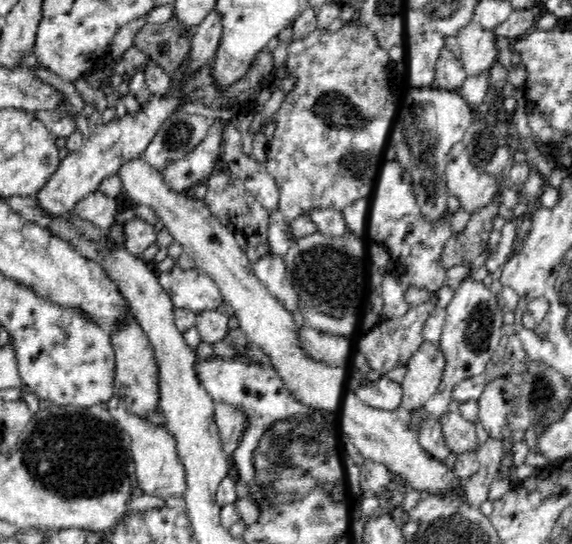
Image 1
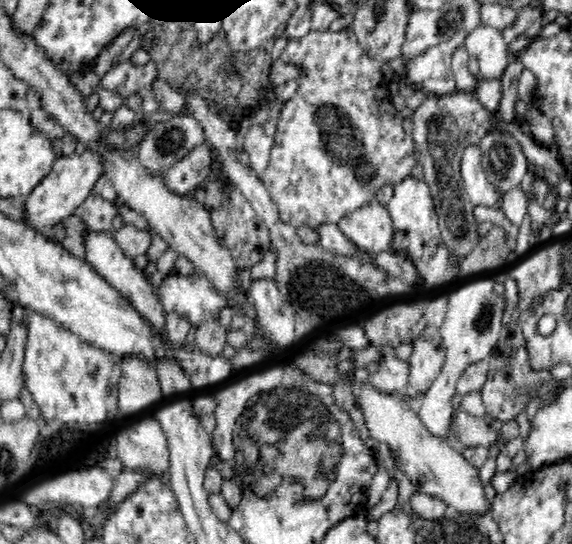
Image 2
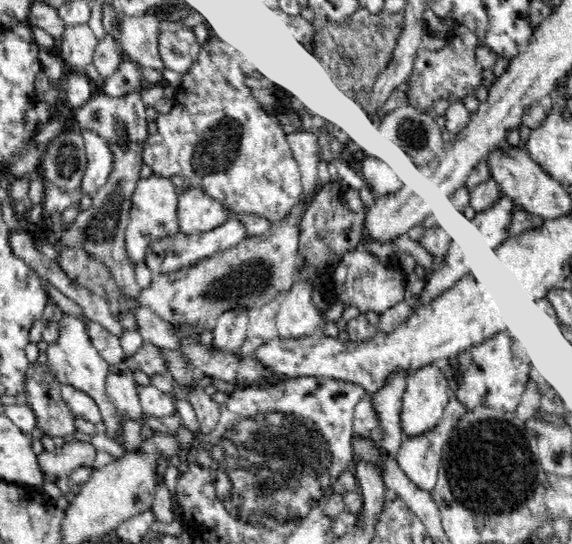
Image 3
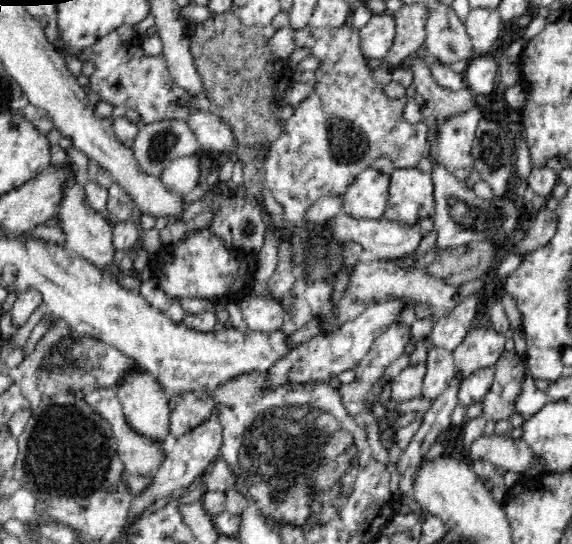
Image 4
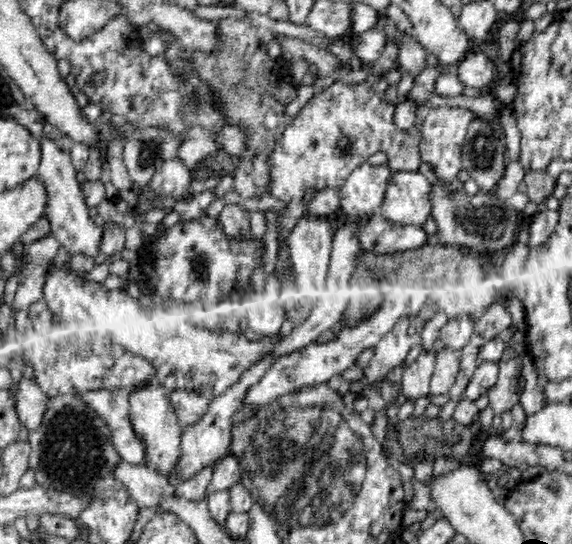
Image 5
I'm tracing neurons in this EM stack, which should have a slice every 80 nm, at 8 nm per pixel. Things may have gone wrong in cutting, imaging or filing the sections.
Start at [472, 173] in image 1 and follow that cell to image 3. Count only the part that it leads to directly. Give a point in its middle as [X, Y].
[100, 158]

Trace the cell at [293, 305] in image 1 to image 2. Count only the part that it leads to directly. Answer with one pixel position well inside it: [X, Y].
[275, 317]

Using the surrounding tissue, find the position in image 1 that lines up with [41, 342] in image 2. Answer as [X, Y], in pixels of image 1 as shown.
[39, 331]

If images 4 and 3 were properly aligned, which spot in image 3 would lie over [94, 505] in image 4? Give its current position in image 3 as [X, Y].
[465, 516]

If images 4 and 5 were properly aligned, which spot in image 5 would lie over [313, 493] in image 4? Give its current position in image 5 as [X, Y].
[319, 492]

